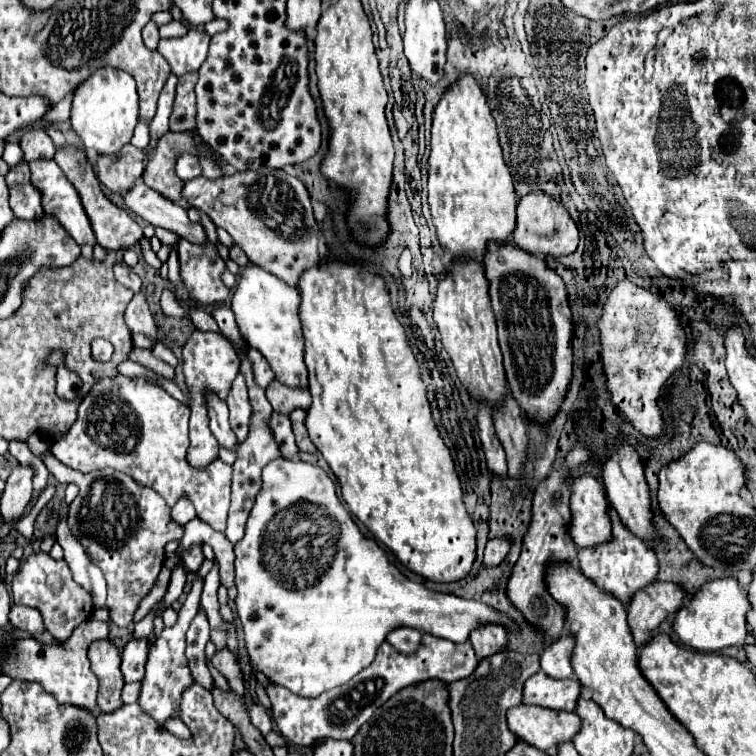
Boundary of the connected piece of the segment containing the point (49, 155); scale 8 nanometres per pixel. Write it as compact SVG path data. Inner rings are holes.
M41 127L25 129L21 137L21 149L25 151L25 161L37 161L37 159L53 159L57 147L53 145L51 137Z

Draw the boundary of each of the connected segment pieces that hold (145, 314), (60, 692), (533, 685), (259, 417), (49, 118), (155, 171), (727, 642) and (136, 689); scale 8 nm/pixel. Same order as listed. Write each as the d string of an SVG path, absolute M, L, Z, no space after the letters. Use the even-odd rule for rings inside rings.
M139 291L131 299L131 303L129 303L127 311L125 311L125 323L127 323L127 327L131 329L133 335L143 333L143 335L155 339L157 337L157 325L155 325L155 319L153 319L145 299L147 299L147 295L143 291Z
M87 619L79 627L73 629L71 637L67 641L61 641L61 647L45 647L43 643L37 643L37 639L21 639L13 643L7 649L7 657L1 659L5 675L11 675L13 679L23 679L23 681L35 681L45 687L47 693L51 693L59 703L65 705L75 705L81 709L87 709L95 713L97 709L97 677L89 667L87 659L87 647L89 643L97 639L107 639L109 627L107 623Z
M539 671L529 681L525 681L523 703L575 711L579 695L581 683L577 679L549 679L549 675Z
M243 359L241 363L241 373L247 379L247 387L249 387L249 399L251 399L251 407L253 407L253 415L249 421L249 435L247 439L237 447L237 459L233 463L233 479L231 479L231 509L229 509L229 519L227 519L227 529L225 535L231 543L237 543L243 537L245 531L245 521L249 517L249 511L253 507L255 495L261 489L261 471L267 463L271 463L273 459L281 457L281 449L277 447L277 439L273 439L273 431L269 431L269 419L273 415L273 409L265 397L265 389L257 387L253 383L253 373L251 373L251 363L247 359Z
M71 95L65 97L65 101L57 103L57 107L51 107L45 113L43 121L47 121L47 123L63 123L63 121L69 121L69 111L71 111Z
M193 131L183 133L167 133L157 139L155 147L145 149L145 173L143 181L165 195L167 199L175 201L177 205L191 209L193 206L181 199L183 181L175 175L175 157L177 153L191 153L193 155Z
M717 579L695 591L693 599L675 615L671 627L679 643L693 651L721 651L731 645L743 645L747 635L747 611L749 601L741 593L737 579Z
M138 682L125 685L123 691L121 691L121 699L123 699L123 703L136 703L139 699L140 692L141 684Z

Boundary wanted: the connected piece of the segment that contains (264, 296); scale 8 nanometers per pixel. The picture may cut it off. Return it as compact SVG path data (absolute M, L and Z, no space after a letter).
M257 265L245 267L241 271L237 289L231 299L231 309L235 313L241 335L251 347L255 347L269 363L275 379L287 387L307 387L305 371L305 337L301 331L301 319L297 315L301 295L297 289L285 285L281 279L263 271Z

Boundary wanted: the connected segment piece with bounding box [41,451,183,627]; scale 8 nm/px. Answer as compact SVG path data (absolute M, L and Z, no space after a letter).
M51 451L43 453L41 459L55 479L73 479L73 483L79 487L79 495L69 505L67 513L69 529L85 547L89 559L105 575L109 591L109 619L119 627L131 625L139 601L151 591L163 567L165 543L179 541L183 527L173 521L171 509L165 499L161 499L161 495L149 487L141 487L133 477L121 471L103 469L93 473L79 473L57 461Z

